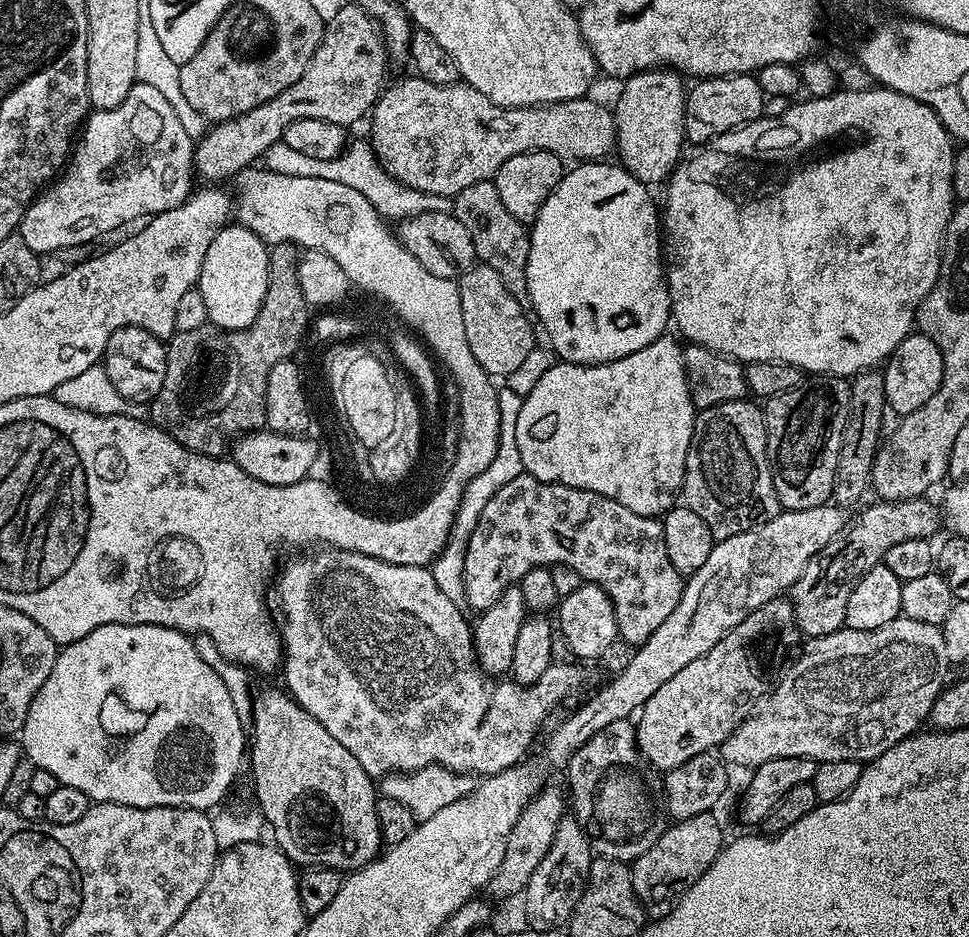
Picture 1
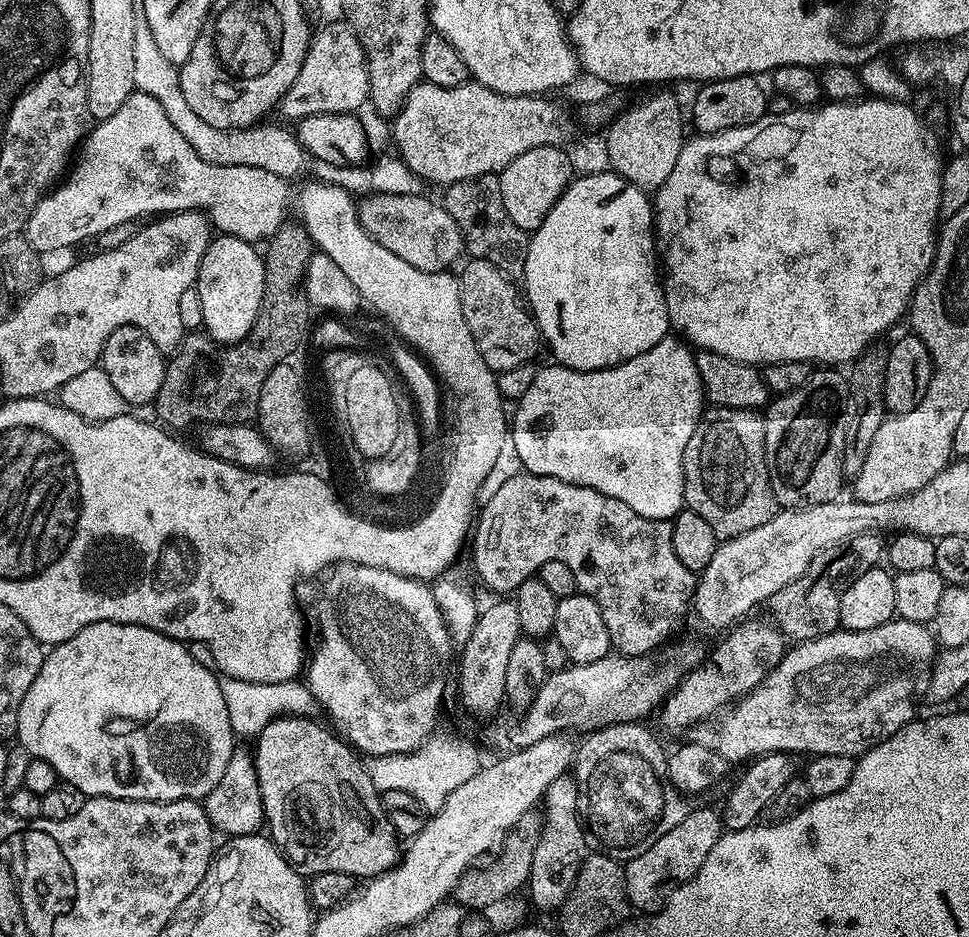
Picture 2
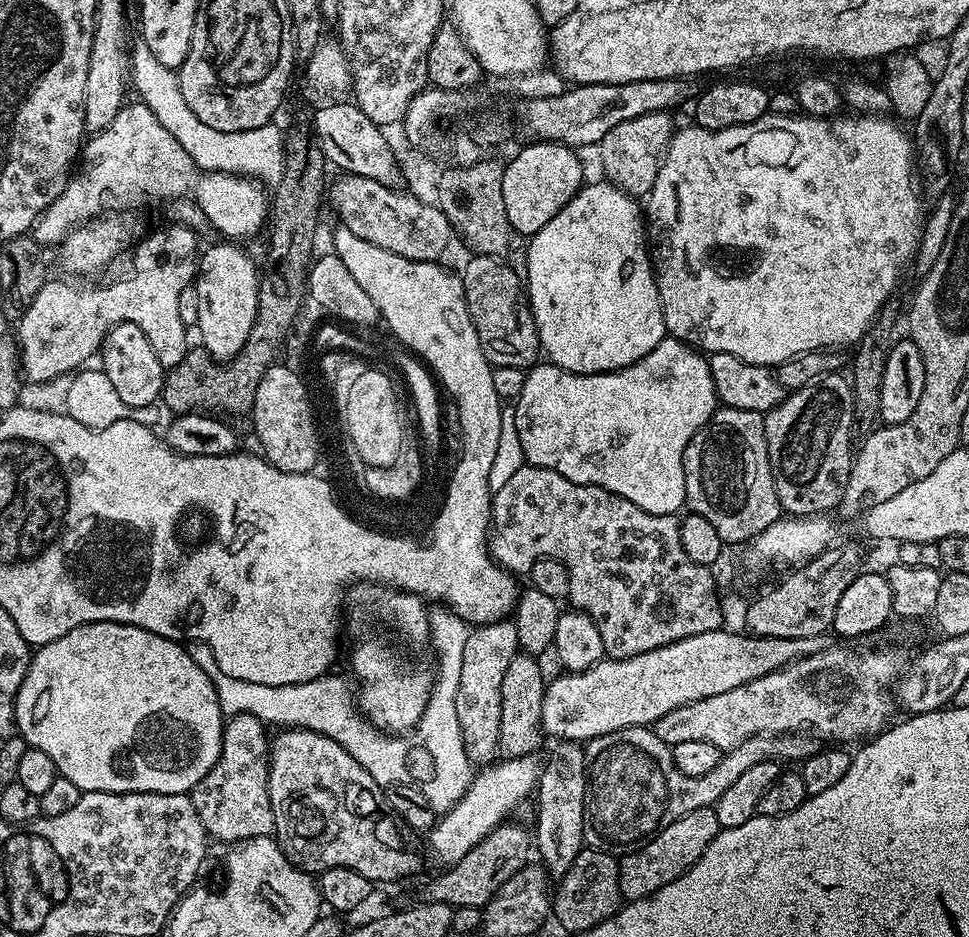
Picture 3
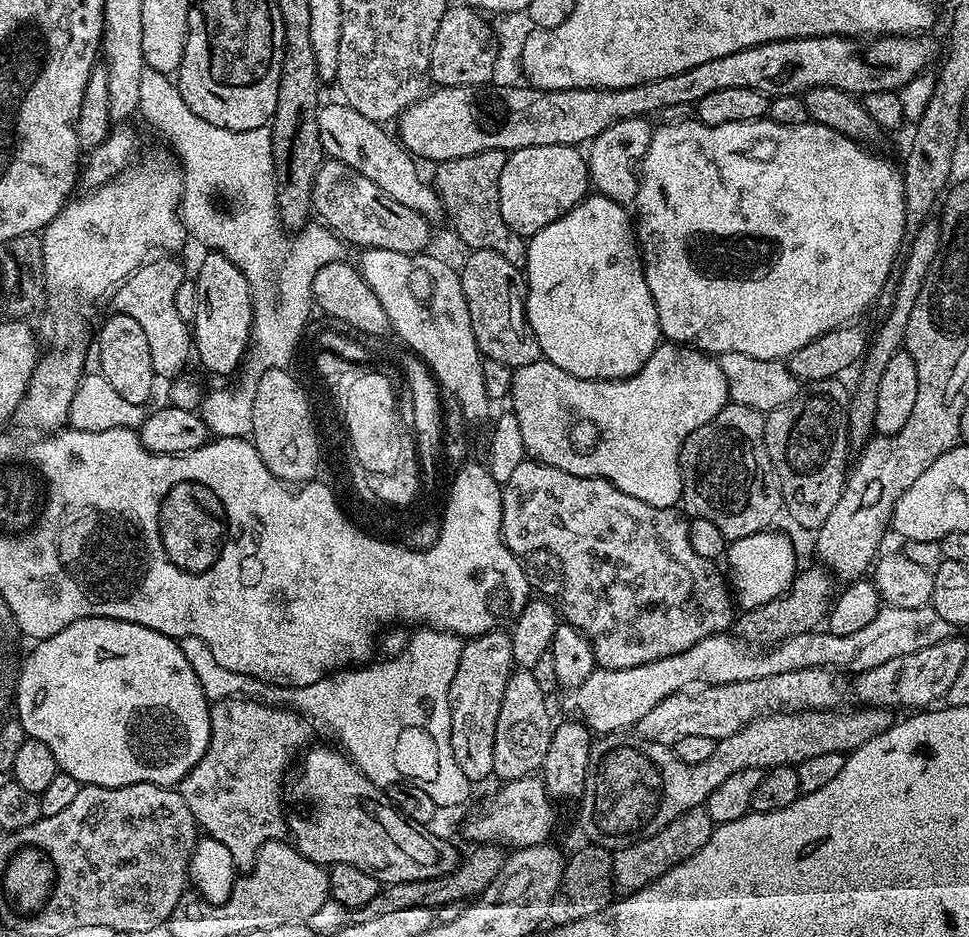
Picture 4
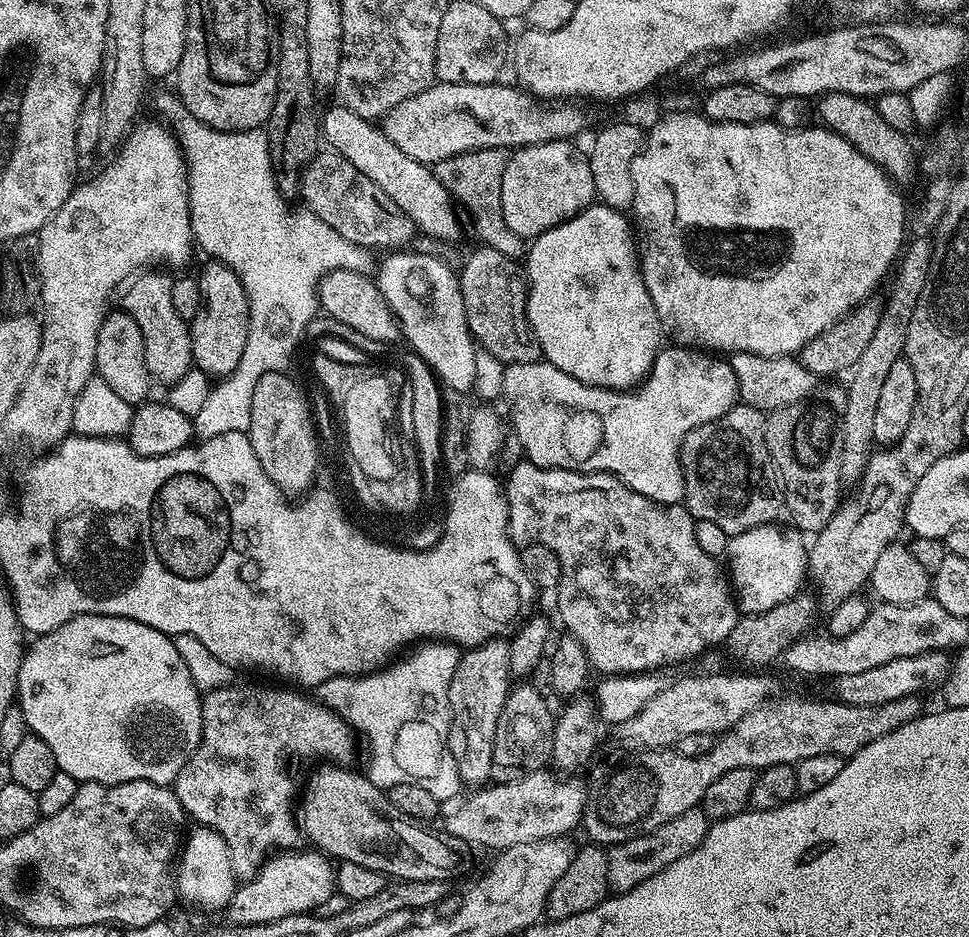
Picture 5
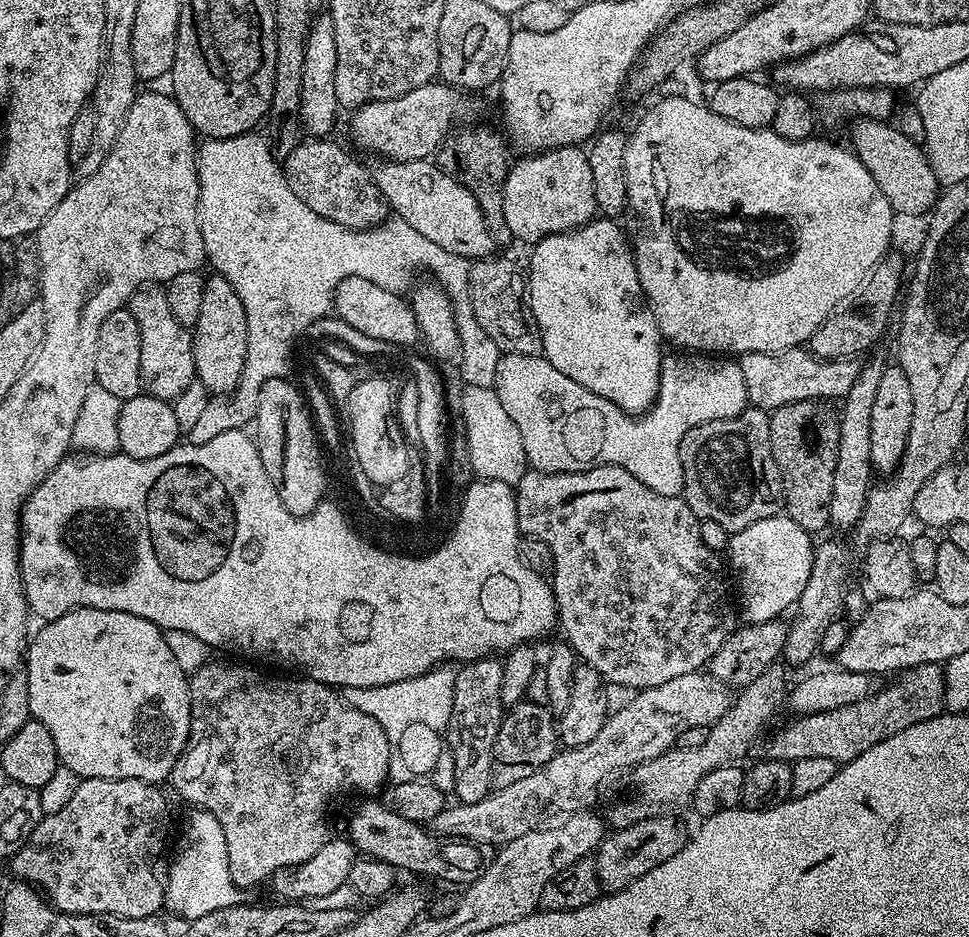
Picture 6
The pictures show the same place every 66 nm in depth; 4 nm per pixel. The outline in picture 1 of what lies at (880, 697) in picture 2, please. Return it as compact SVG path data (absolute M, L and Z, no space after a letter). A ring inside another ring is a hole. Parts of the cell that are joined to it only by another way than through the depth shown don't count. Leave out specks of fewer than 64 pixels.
M903 615L886 622L886 626L878 626L878 630L842 627L834 634L813 636L807 643L799 649L800 657L796 661L793 659L775 681L774 691L763 707L741 722L734 734L720 745L718 752L725 764L755 770L762 762L774 758L810 758L817 762L874 761L886 754L890 746L913 735L923 725L920 723L931 717L934 702L950 680L943 631L935 624L914 622Z

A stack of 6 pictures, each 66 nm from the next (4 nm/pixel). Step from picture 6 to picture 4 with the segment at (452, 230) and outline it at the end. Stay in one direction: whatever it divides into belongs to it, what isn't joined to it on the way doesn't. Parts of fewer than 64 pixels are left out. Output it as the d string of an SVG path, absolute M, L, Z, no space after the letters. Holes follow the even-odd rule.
M343 102L327 104L325 103L316 113L318 134L325 153L331 159L358 170L358 174L362 174L362 178L370 178L370 182L374 182L374 186L378 186L378 190L382 190L387 196L394 198L394 202L402 202L402 206L414 210L419 216L426 217L430 222L436 222L438 218L441 219L442 209L440 207L439 194L429 181L419 176L415 161L410 159L409 153L404 151L400 142L393 136L393 133L391 136L390 133L383 132L380 129L383 127L377 121L370 118L362 118L362 114L358 114L358 110L354 110L349 104Z

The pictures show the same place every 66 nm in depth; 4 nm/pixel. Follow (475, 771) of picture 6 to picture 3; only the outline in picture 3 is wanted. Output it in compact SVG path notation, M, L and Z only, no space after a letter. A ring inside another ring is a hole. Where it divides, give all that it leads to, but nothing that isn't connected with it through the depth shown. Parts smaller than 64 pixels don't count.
M511 619L473 627L462 650L462 678L458 678L458 726L462 726L462 746L474 766L488 766L500 752L502 726L502 674L518 654L518 635Z

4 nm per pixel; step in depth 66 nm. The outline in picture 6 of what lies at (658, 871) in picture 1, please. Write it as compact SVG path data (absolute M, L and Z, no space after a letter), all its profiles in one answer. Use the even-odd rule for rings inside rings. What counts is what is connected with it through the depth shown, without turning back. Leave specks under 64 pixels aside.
M671 815L655 816L625 828L609 831L605 835L594 853L598 882L605 893L622 891L638 878L642 878L642 874L650 874L654 866L662 866L662 862L674 858L674 854L682 850L686 832L672 819Z

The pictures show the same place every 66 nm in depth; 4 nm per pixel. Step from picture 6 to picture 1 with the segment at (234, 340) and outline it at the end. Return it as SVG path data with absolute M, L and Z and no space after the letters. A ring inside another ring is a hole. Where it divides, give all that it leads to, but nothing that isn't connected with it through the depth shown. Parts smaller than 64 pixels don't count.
M239 222L229 223L218 238L210 242L210 250L206 250L206 258L202 258L198 281L200 293L206 301L208 323L229 332L248 328L254 318L258 318L258 310L266 298L269 251L269 245L264 244L258 234L246 230Z

